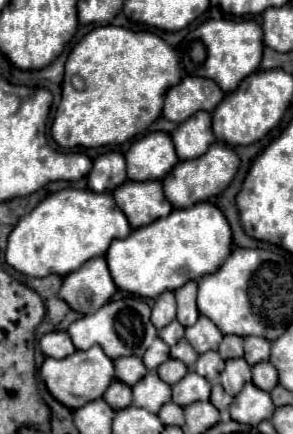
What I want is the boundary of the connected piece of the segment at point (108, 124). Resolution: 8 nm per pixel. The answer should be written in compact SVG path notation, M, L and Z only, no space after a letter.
M114 25L96 27L68 55L61 103L52 123L52 139L65 149L76 145L84 148L120 145L136 137L138 131L146 131L162 115L164 95L172 85L178 85L178 81L182 81L180 57L162 37L150 31L130 31Z

